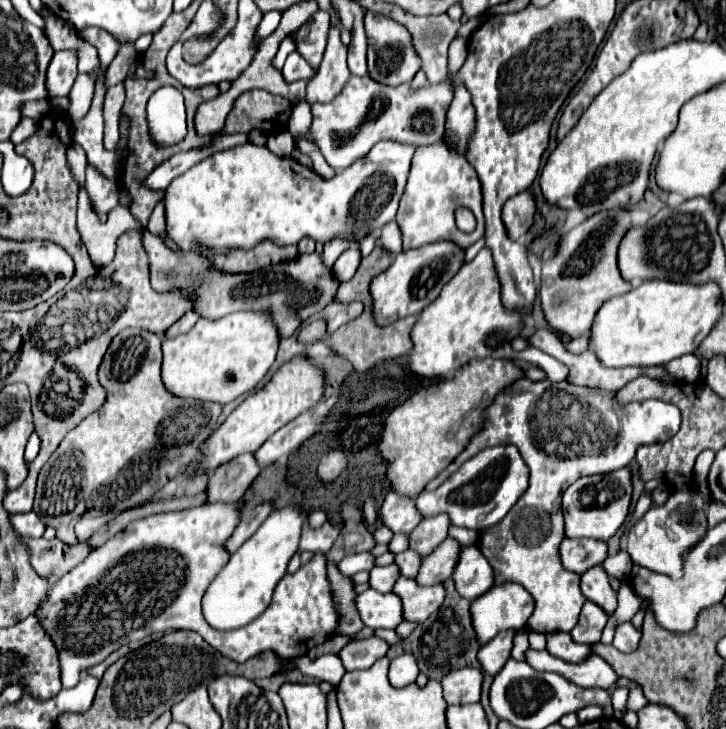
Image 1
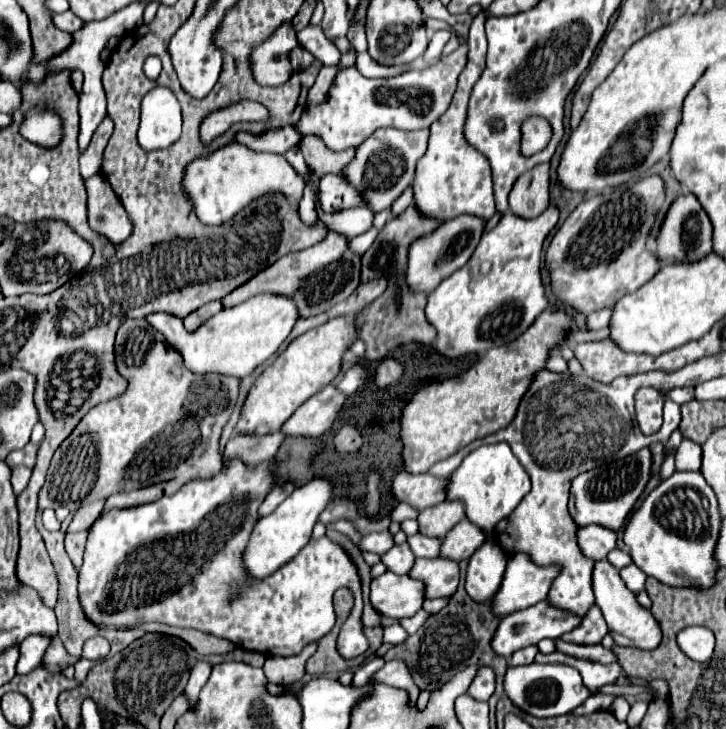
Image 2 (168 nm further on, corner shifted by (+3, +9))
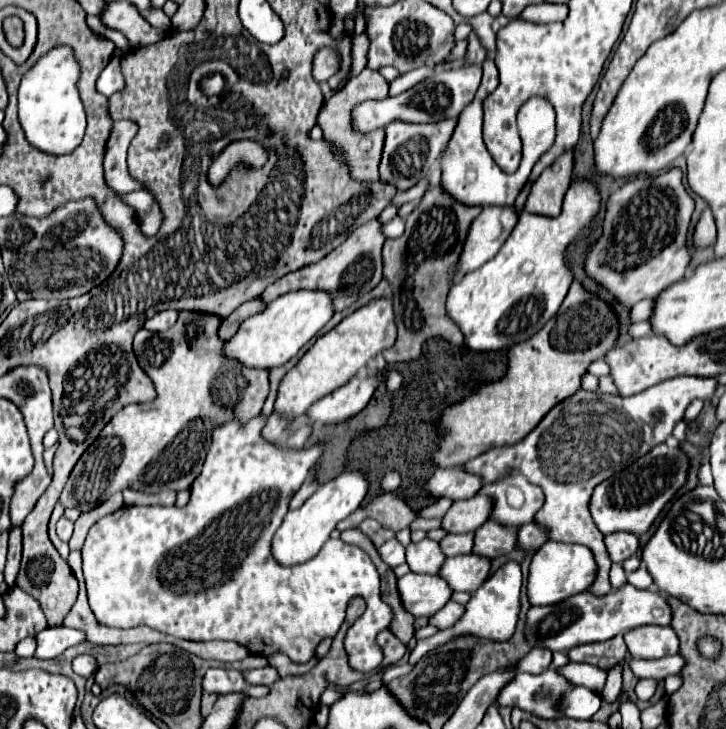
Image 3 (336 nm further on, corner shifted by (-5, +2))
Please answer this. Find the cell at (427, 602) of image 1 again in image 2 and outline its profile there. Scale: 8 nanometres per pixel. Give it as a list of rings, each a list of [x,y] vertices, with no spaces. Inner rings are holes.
[[[416,559],[410,577],[422,579],[426,583],[426,597],[450,597],[456,593],[460,583],[460,567],[452,559]]]

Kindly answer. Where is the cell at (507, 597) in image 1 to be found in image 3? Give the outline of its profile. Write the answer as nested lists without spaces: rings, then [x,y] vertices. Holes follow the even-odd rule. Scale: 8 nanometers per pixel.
[[[546,542],[532,556],[532,562],[528,568],[528,584],[526,584],[528,602],[530,606],[558,604],[564,598],[570,598],[572,594],[580,594],[582,590],[586,590],[592,584],[594,576],[596,576],[596,562],[592,552],[586,546]]]

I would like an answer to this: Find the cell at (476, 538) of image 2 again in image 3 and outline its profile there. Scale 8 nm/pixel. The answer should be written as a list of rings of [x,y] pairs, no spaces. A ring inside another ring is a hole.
[[[488,520],[474,532],[472,554],[496,558],[510,554],[514,548],[516,548],[516,528],[504,528],[498,522]]]

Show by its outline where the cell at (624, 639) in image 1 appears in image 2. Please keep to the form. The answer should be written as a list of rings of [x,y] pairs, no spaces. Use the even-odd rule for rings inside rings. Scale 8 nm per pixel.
[[[606,559],[596,561],[594,565],[594,595],[596,595],[596,605],[602,609],[604,619],[608,623],[610,635],[614,637],[614,643],[618,647],[636,647],[636,649],[656,649],[662,639],[660,625],[656,623],[654,615],[640,607],[634,593],[628,591],[624,581],[618,575],[618,569],[610,565]]]

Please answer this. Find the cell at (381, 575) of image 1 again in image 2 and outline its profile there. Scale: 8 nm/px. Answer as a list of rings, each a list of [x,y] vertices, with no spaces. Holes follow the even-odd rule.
[[[402,543],[402,545],[394,545],[388,553],[384,553],[382,561],[386,563],[388,571],[394,571],[398,575],[406,575],[414,565],[416,555],[412,555],[412,549],[408,547],[408,543]]]

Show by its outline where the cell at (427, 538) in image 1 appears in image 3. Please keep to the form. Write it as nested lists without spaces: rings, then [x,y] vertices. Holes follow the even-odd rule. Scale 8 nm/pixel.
[[[474,496],[468,500],[454,502],[450,510],[442,518],[442,528],[448,534],[466,534],[474,532],[488,520],[492,508],[492,500],[488,496]]]

